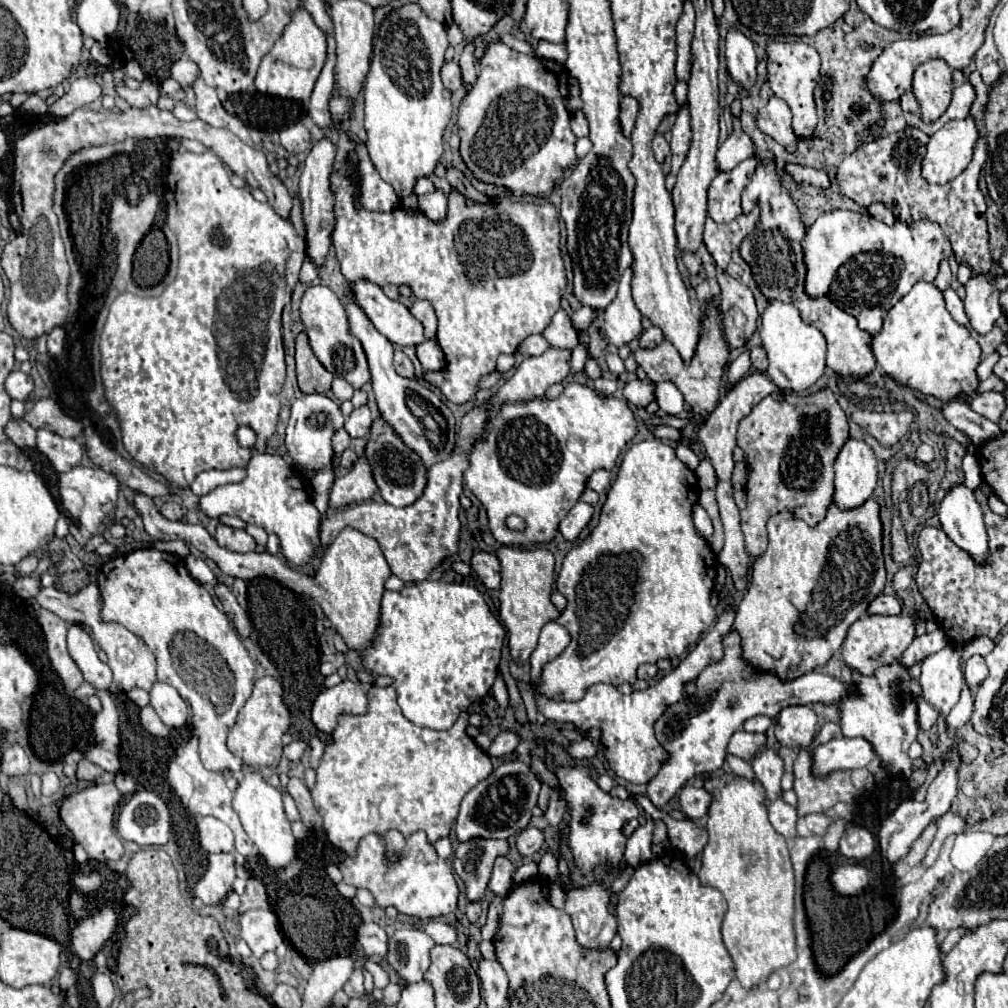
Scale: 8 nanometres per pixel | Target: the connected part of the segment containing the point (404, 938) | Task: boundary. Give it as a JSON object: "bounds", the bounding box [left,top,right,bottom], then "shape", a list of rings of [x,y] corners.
{"bounds":[387,929,435,985],"shape":[[[399,929],[389,939],[387,963],[403,981],[409,985],[425,981],[423,975],[429,969],[429,951],[435,947],[435,941],[421,929]]]}

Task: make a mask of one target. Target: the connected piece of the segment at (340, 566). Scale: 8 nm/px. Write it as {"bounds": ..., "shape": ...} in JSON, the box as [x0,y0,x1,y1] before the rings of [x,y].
{"bounds":[135,493,391,649],"shape":[[[137,493],[135,495],[135,509],[143,517],[145,531],[153,539],[161,541],[173,541],[181,539],[185,543],[195,545],[199,551],[203,551],[209,559],[213,559],[219,569],[231,577],[239,579],[255,579],[255,577],[271,577],[277,579],[281,585],[289,587],[295,593],[303,593],[313,597],[327,619],[333,623],[333,629],[341,633],[349,649],[363,649],[371,645],[371,639],[377,635],[377,625],[379,625],[379,611],[381,611],[381,595],[383,595],[383,583],[389,579],[391,569],[383,557],[383,551],[379,543],[373,537],[363,535],[357,529],[345,527],[335,541],[329,545],[321,566],[317,570],[315,577],[303,577],[301,573],[293,571],[289,565],[285,565],[279,557],[269,555],[269,553],[233,553],[215,543],[215,539],[207,533],[205,527],[201,525],[191,525],[191,523],[181,523],[181,521],[169,521],[165,519],[153,505],[151,497]]]}

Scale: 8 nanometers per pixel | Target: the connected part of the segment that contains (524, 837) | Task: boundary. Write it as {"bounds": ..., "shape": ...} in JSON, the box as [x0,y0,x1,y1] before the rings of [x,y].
{"bounds":[515,827,545,855],"shape":[[[535,827],[523,829],[523,831],[517,835],[517,839],[515,839],[515,847],[517,847],[517,851],[519,851],[521,855],[535,855],[535,853],[541,849],[543,843],[545,843],[545,837],[543,837],[543,833],[541,833],[539,829],[535,829]]]}

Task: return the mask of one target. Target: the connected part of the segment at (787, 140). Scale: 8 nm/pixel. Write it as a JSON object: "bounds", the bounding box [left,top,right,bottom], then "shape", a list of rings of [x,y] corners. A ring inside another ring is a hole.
{"bounds":[755,95,799,153],"shape":[[[773,95],[767,107],[763,107],[757,113],[755,125],[759,131],[763,131],[765,135],[771,135],[779,145],[783,145],[785,151],[789,153],[797,151],[799,137],[791,127],[791,109],[787,107],[787,103],[783,103],[783,99]]]}

